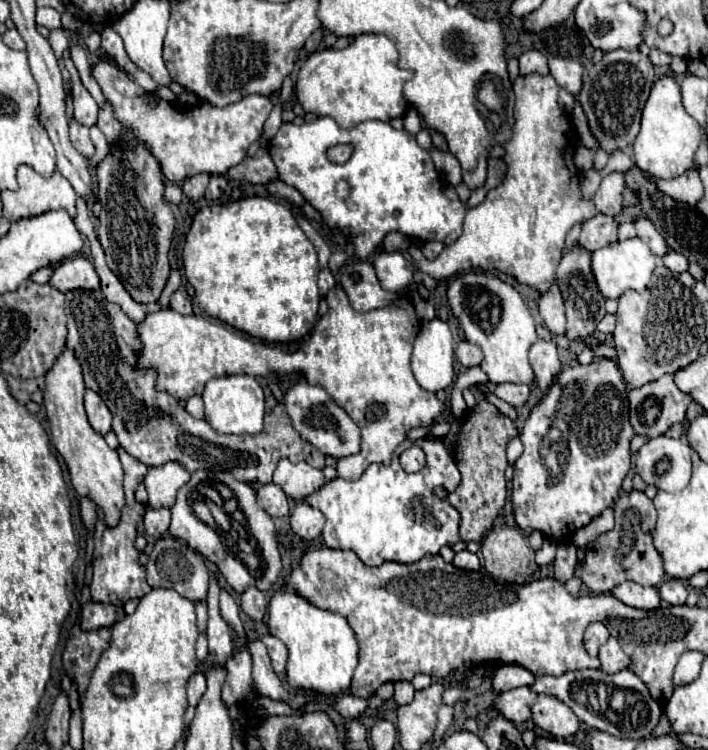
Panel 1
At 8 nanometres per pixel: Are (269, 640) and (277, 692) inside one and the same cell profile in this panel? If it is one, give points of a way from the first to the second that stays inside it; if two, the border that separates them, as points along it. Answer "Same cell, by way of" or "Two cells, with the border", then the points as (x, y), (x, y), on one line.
Two cells, with the border (260, 639), (267, 648), (267, 653), (269, 654), (271, 660), (271, 667), (273, 668), (273, 671), (275, 671), (275, 673), (278, 675)

